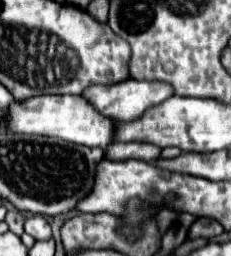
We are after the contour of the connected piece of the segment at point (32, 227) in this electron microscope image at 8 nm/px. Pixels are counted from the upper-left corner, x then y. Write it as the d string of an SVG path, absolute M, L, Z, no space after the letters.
M32 216L26 220L24 224L24 230L34 236L36 240L46 240L46 238L52 238L52 230L50 230L50 224L42 218L42 216Z

